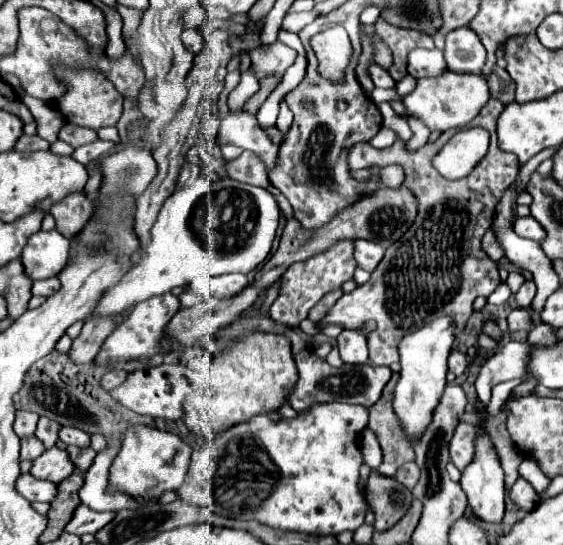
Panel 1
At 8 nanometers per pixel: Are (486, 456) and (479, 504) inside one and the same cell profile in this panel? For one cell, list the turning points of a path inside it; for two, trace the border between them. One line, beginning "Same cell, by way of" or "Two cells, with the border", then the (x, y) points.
Same cell, by way of (486, 493), (476, 501)

